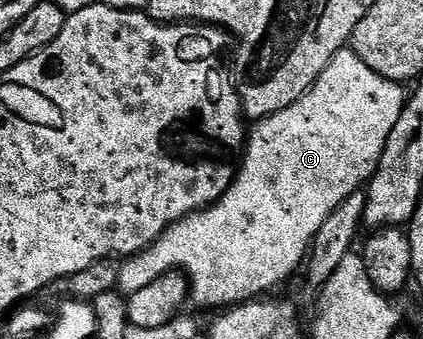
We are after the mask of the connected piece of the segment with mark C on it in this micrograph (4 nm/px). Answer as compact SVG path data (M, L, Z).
M351 48L339 49L333 55L332 62L328 64L326 71L322 71L320 78L313 83L306 95L302 95L302 99L298 99L290 107L286 107L269 117L264 117L251 126L250 132L246 137L242 160L236 171L236 180L232 182L232 186L213 205L200 210L199 213L192 213L188 217L183 217L181 221L176 221L150 248L144 250L143 253L135 254L131 258L130 264L132 266L126 269L126 273L127 276L128 273L132 276L133 286L136 289L150 287L150 283L154 283L154 279L158 279L167 273L179 271L188 278L191 304L193 306L195 304L201 305L204 309L216 309L215 311L223 310L225 307L243 305L271 294L268 292L275 285L282 284L299 265L301 268L305 264L312 248L312 242L315 236L318 235L319 228L326 222L326 219L329 219L331 213L348 196L361 192L368 182L372 180L372 176L376 174L378 163L386 151L386 139L390 139L390 131L394 131L394 123L398 123L398 119L404 110L406 100L404 89L405 86L403 84L386 79L374 72L370 67L366 67L366 63L362 63L362 59L356 53L353 53Z

